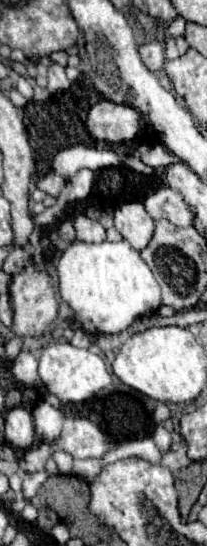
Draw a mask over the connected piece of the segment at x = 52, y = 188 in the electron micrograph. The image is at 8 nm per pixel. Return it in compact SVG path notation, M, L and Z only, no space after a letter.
M49 173L49 179L37 181L37 187L43 189L45 193L49 193L49 195L59 195L59 191L63 189L63 185L65 185L65 179L61 179L55 173Z

